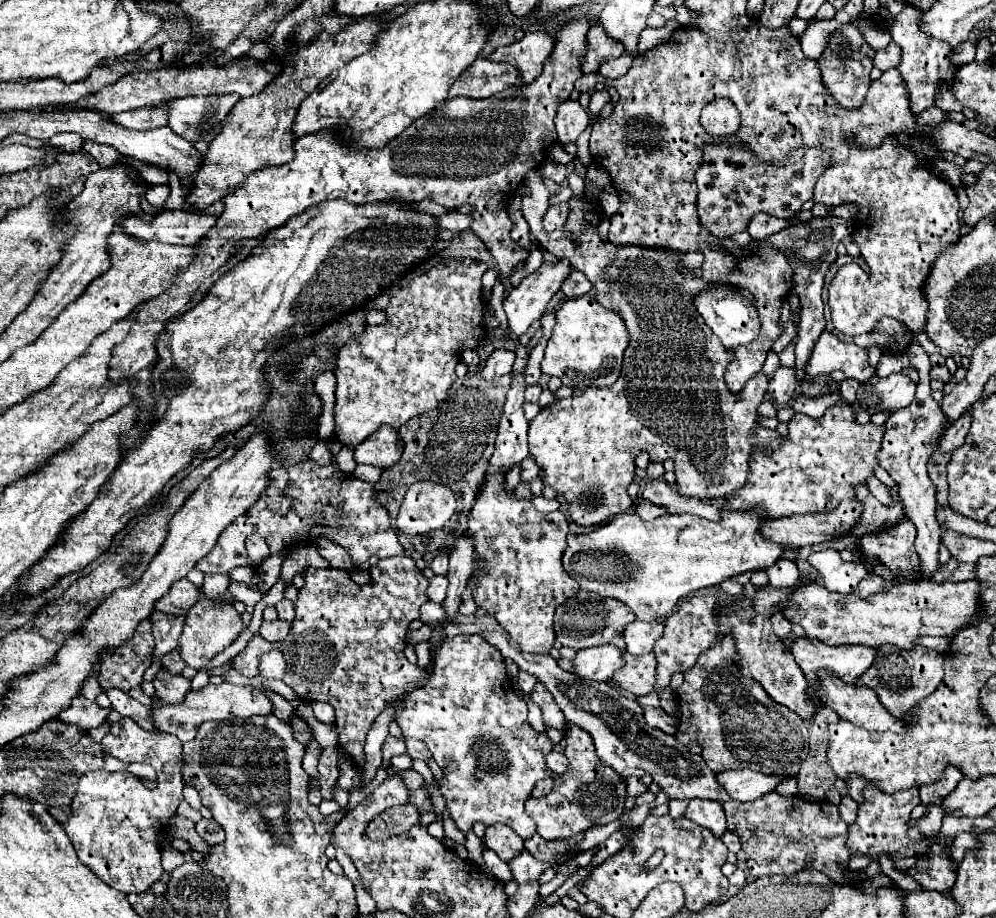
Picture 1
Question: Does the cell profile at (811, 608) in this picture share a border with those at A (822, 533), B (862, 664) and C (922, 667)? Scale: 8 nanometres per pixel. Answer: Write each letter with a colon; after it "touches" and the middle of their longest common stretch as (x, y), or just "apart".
A: apart
B: touches (840, 644)
C: touches (897, 646)

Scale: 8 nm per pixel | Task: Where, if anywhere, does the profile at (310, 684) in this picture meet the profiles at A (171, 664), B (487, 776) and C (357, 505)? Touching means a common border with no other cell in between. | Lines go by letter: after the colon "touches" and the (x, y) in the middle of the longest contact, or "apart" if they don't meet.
A: apart
B: touches (423, 685)
C: touches (391, 556)

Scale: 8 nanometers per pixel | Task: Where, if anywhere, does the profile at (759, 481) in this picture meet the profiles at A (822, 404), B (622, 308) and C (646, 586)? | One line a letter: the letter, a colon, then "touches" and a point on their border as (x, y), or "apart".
A: touches (822, 414)
B: touches (748, 471)
C: touches (744, 511)

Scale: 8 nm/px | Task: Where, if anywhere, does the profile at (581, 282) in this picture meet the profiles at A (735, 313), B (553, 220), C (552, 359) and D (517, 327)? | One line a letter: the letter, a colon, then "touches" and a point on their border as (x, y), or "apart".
A: apart
B: apart
C: touches (577, 297)
D: touches (566, 278)

